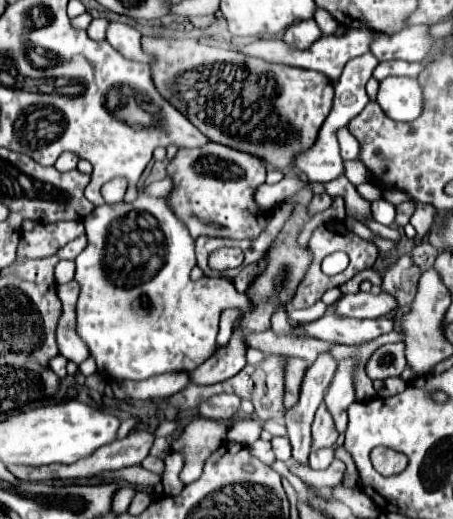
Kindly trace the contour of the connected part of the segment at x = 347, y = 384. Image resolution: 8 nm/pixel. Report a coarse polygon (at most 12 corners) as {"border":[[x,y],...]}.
{"border":[[341,360],[325,394],[325,406],[339,434],[355,402],[355,362]]}

